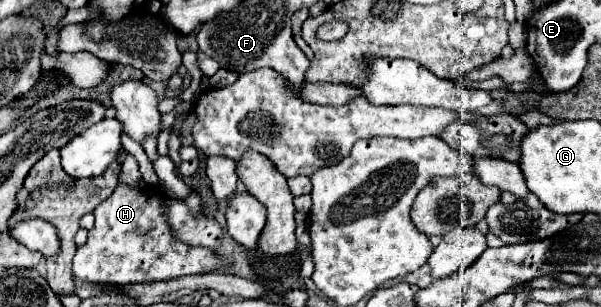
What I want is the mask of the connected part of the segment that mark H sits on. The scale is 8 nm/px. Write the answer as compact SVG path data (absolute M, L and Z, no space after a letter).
M118 184L110 198L106 198L98 208L94 208L96 224L88 232L88 240L84 246L80 246L74 254L74 266L72 274L74 278L80 278L84 282L92 284L112 284L112 286L126 286L126 284L144 284L144 282L158 282L158 280L172 280L186 274L204 274L220 268L222 264L230 262L224 258L218 258L208 248L192 248L172 238L170 228L166 224L166 216L162 210L162 202L166 200L162 188L146 188L144 192L132 190L124 184Z

